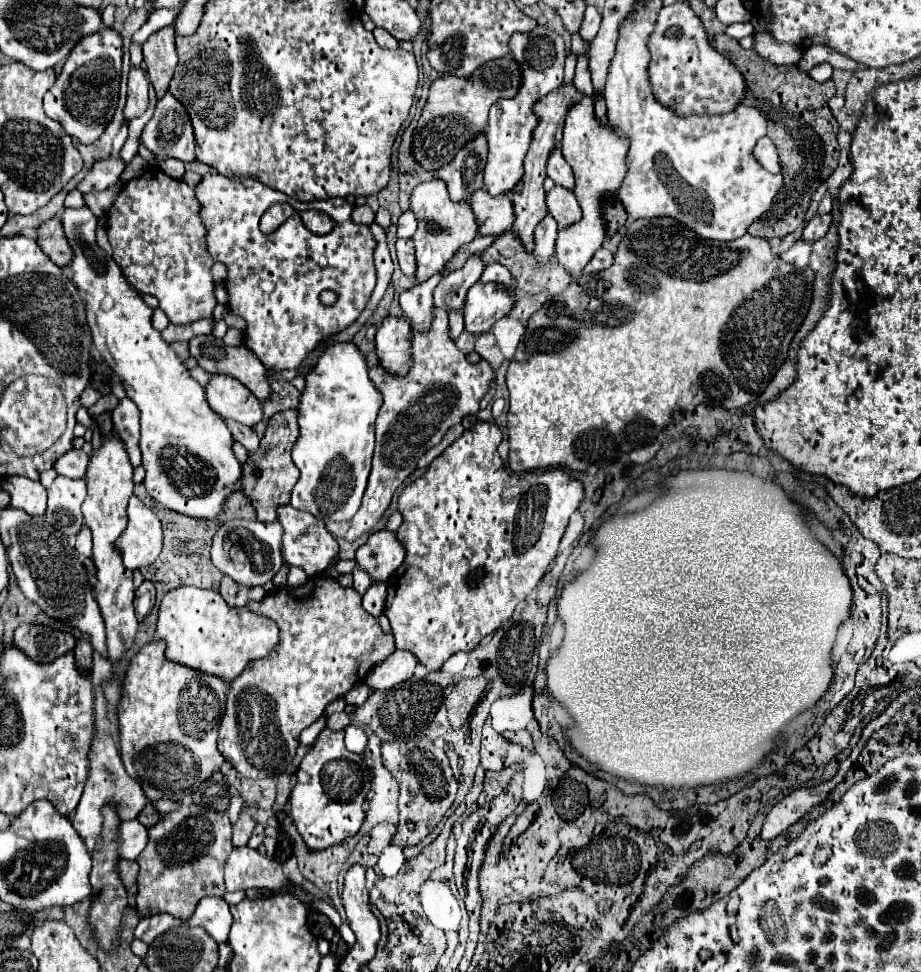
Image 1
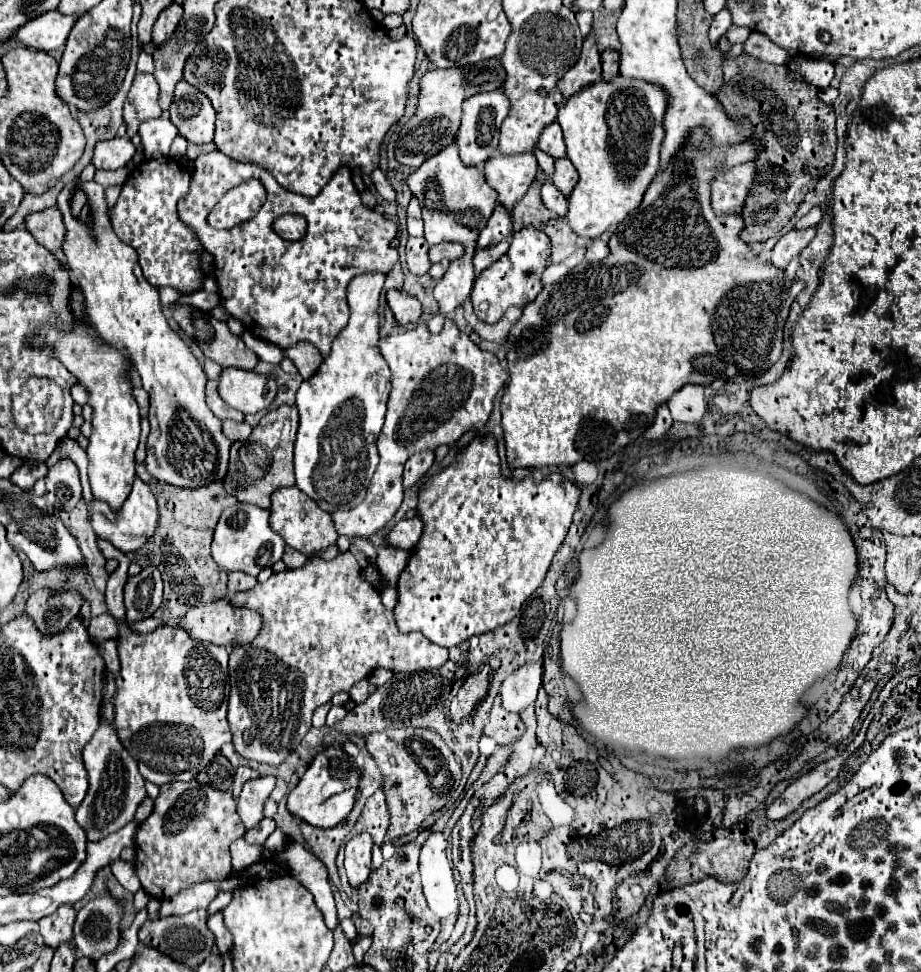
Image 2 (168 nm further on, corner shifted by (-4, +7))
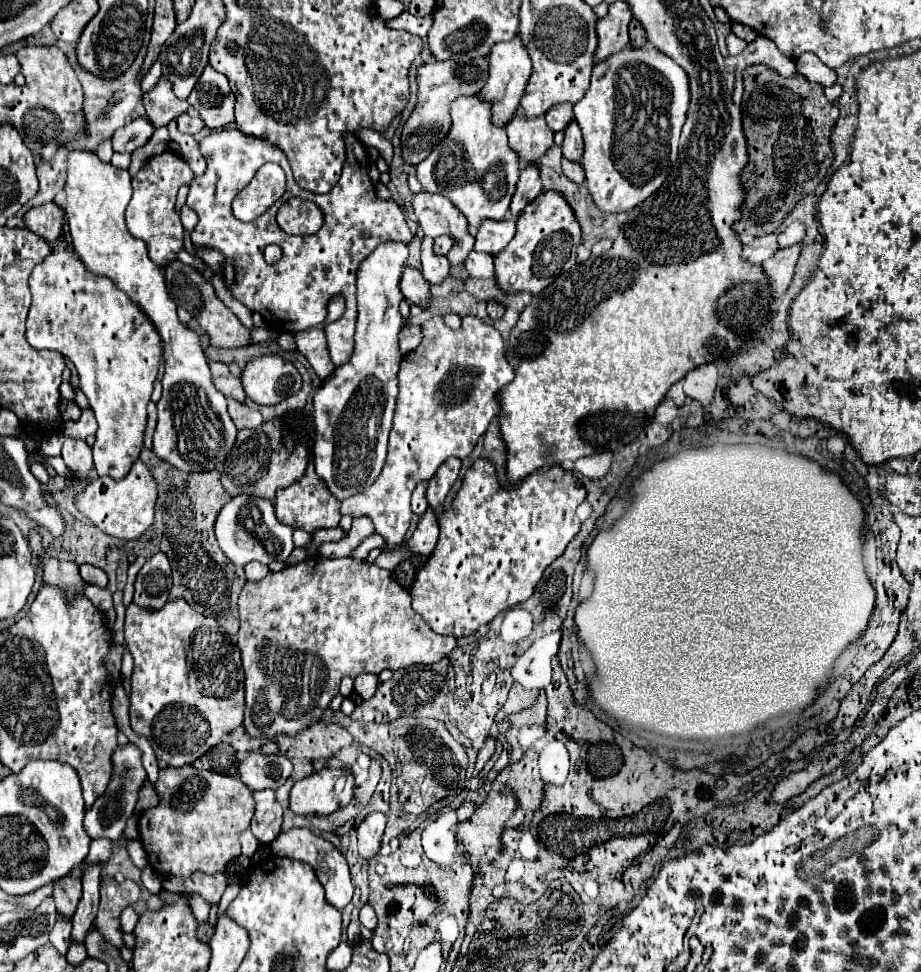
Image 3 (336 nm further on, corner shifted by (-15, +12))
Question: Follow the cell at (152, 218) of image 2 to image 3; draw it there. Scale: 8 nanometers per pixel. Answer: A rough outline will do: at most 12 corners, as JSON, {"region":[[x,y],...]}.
{"region":[[175,153],[151,157],[133,177],[125,219],[165,267],[183,249],[175,211],[193,171]]}

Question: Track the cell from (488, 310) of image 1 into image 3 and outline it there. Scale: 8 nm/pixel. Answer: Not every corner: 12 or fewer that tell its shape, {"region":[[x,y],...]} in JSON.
{"region":[[541,191],[495,255],[505,291],[541,293],[575,265],[581,225]]}

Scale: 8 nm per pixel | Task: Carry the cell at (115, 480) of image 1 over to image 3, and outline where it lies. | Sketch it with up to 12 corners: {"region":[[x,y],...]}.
{"region":[[65,237],[29,277],[27,341],[75,365],[97,475],[143,447],[151,319]]}

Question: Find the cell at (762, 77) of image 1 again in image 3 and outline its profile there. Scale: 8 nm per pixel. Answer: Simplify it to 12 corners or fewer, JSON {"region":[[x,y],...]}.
{"region":[[743,71],[735,233],[775,233],[831,167],[823,85]]}

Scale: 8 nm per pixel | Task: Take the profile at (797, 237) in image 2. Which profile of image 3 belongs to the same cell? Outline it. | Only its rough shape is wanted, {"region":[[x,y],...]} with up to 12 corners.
{"region":[[799,245],[779,249],[763,263],[773,301],[791,285]]}

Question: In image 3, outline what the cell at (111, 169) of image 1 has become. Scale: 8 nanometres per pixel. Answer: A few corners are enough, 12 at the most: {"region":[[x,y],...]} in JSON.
{"region":[[143,117],[113,133],[113,151],[133,153],[155,127]]}

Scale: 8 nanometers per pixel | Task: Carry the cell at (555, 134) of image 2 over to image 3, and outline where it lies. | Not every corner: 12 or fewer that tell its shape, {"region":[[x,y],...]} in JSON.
{"region":[[557,103],[545,113],[553,131],[563,131],[573,117],[571,103]]}

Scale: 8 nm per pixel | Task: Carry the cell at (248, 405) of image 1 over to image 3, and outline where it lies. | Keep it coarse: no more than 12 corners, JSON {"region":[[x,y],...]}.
{"region":[[279,355],[249,361],[249,399],[275,405],[301,389],[301,375]]}

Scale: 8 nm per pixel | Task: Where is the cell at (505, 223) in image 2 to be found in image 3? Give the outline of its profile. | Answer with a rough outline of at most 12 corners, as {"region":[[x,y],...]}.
{"region":[[527,163],[509,209],[511,217],[543,191],[539,165]]}

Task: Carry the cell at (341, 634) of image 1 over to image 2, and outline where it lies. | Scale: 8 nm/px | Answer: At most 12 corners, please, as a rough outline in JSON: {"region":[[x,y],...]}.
{"region":[[350,552],[230,604],[236,752],[280,766],[312,712],[374,668],[440,668]]}

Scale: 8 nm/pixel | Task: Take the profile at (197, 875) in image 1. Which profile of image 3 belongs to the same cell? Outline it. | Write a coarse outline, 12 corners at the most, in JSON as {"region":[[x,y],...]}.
{"region":[[167,767],[139,819],[165,875],[225,871],[255,801],[239,779]]}

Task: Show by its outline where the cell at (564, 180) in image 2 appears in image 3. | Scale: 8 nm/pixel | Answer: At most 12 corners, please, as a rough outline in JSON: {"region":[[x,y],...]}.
{"region":[[575,119],[565,127],[563,157],[583,157],[583,137]]}

